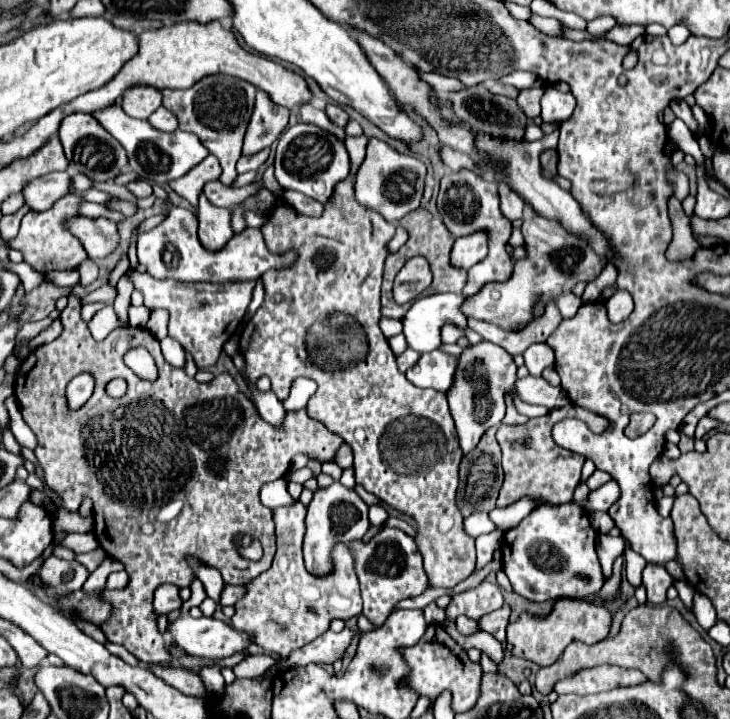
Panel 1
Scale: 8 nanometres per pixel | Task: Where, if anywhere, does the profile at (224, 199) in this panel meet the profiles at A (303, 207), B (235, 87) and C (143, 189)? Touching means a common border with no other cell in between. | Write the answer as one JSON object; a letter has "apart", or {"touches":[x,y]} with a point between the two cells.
{"A":"apart","B":{"touches":[224,183]},"C":"apart"}

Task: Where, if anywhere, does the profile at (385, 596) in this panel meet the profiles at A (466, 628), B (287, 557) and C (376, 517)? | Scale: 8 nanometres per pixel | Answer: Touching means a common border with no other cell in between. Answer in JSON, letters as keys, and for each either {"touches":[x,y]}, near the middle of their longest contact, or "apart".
{"A":"apart","B":{"touches":[358,580]},"C":{"touches":[372,538]}}

